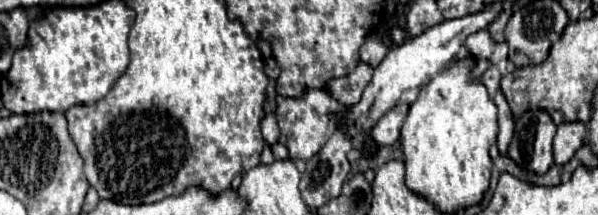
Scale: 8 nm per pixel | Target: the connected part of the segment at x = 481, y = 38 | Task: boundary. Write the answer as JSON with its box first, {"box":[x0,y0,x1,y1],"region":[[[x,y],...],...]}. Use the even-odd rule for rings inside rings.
{"box":[464,29,496,59],"region":[[[482,29],[480,33],[470,35],[464,45],[466,45],[468,51],[472,51],[476,57],[486,57],[486,59],[492,57],[492,51],[494,51],[494,47],[496,47],[494,39],[490,37],[490,33],[488,33],[486,29]]]}

